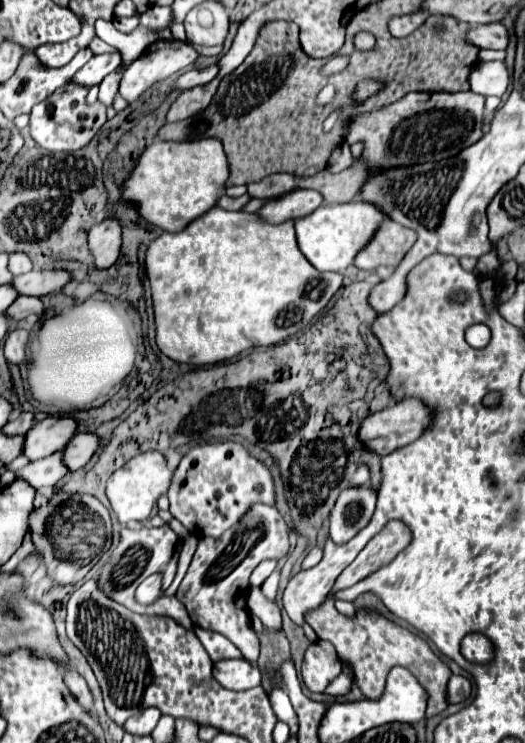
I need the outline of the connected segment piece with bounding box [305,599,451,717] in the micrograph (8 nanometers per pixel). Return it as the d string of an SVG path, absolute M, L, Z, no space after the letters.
M325 599L323 605L305 613L305 621L317 631L319 639L331 641L335 645L339 657L351 663L353 671L357 669L357 685L367 699L377 699L383 693L389 669L393 665L401 665L401 667L407 667L419 679L419 683L427 689L429 693L427 717L433 717L449 707L447 681L451 677L451 669L429 649L429 645L421 637L413 635L411 631L399 625L393 625L391 621L375 613L359 613L353 619L349 619L337 613L337 609L333 607L333 599Z

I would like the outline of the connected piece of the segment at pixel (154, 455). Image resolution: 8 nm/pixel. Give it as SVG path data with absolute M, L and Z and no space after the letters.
M159 451L139 453L131 461L127 461L121 469L117 469L107 483L107 497L111 501L111 507L113 507L119 523L145 521L151 515L151 509L157 503L157 499L163 493L167 493L173 473L175 471L169 469L169 465L167 465L167 457L161 455Z

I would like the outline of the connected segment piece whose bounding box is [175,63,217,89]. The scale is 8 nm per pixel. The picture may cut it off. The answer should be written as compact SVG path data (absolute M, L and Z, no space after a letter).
M213 63L213 65L209 65L209 67L203 67L203 69L189 69L189 71L185 71L185 73L175 81L175 87L177 87L177 89L191 89L191 87L209 83L213 77L217 77L217 63Z

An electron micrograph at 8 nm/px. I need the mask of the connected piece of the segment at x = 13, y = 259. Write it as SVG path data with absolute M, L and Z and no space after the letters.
M11 253L9 255L9 269L11 269L13 277L17 277L17 275L23 275L23 273L29 273L33 269L33 263L31 263L29 255L25 255L25 253L21 253L21 255Z

